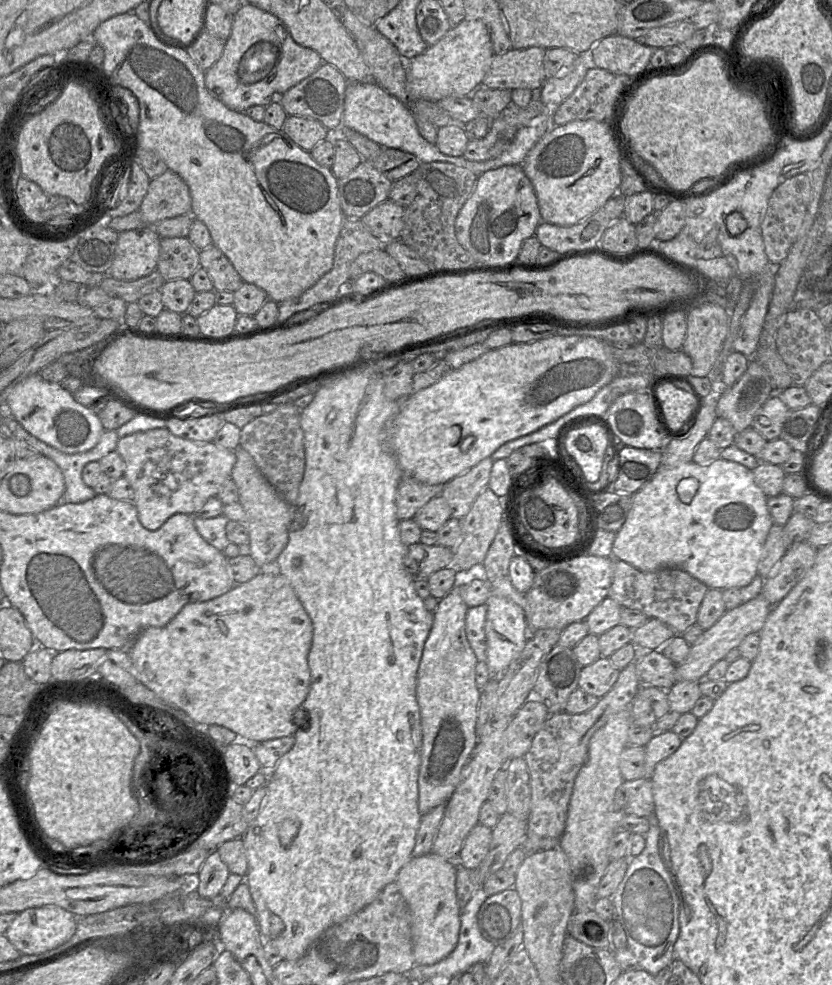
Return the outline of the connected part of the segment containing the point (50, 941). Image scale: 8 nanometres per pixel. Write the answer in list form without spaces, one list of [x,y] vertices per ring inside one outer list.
[[[45,905],[18,913],[5,936],[22,955],[39,955],[66,943],[74,935],[76,928],[77,917],[74,914],[56,905]]]

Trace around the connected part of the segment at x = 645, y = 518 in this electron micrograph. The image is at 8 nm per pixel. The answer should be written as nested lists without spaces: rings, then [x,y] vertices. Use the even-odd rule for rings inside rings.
[[[718,458],[707,465],[690,461],[674,467],[659,467],[654,476],[633,495],[627,518],[616,532],[612,557],[643,572],[679,568],[709,589],[742,588],[758,575],[763,546],[773,525],[767,498],[755,483],[752,470],[737,462]]]

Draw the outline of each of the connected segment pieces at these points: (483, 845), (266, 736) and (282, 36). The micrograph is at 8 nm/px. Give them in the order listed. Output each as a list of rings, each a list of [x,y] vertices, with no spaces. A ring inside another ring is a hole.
[[[478,823],[465,838],[456,865],[476,869],[489,852],[491,841],[492,829]]]
[[[260,572],[246,583],[235,584],[227,593],[217,598],[201,603],[189,603],[185,605],[167,625],[143,630],[137,636],[131,647],[125,651],[127,651],[131,660],[134,675],[138,682],[153,691],[167,703],[184,711],[194,722],[202,725],[220,725],[235,732],[240,739],[264,742],[270,739],[293,736],[300,729],[300,724],[306,714],[306,709],[299,710],[299,708],[306,699],[311,685],[308,653],[311,648],[312,637],[312,621],[290,582],[281,574],[269,575]]]
[[[243,3],[233,16],[230,35],[220,58],[205,71],[209,93],[229,109],[244,112],[255,105],[266,107],[316,72],[323,64],[320,55],[297,44],[276,16],[250,3]]]

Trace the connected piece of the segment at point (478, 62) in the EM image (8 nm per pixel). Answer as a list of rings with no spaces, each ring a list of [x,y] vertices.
[[[466,20],[453,26],[435,45],[428,46],[424,53],[406,61],[406,89],[410,101],[427,100],[438,102],[449,96],[467,96],[482,85],[494,57],[490,33],[481,20]]]

